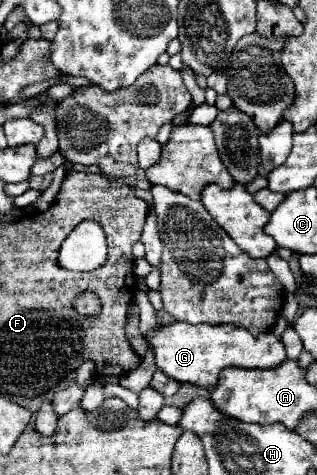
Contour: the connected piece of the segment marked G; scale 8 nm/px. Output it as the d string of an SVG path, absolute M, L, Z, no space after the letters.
M173 322L157 326L145 334L145 340L151 344L157 368L163 370L177 382L193 382L203 388L217 386L219 372L227 366L241 368L273 368L285 360L285 348L281 340L273 334L261 334L255 338L251 332L233 326L233 324L187 324Z

